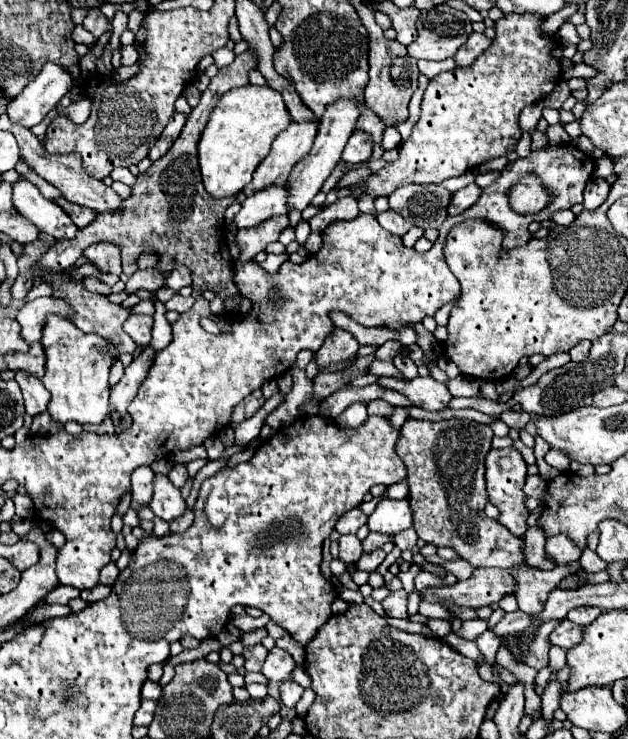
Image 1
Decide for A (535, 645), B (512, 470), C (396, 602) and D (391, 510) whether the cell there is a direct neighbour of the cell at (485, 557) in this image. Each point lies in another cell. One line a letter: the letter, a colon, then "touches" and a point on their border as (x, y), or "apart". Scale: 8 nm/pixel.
A: apart
B: touches (484, 475)
C: apart
D: touches (411, 512)

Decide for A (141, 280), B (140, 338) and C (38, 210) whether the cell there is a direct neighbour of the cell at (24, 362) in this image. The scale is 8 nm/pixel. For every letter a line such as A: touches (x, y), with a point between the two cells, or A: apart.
A: apart
B: apart
C: apart

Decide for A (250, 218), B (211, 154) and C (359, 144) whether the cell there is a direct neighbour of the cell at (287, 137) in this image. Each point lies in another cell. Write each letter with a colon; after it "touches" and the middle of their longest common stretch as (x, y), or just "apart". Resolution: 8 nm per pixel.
A: touches (270, 186)
B: touches (267, 154)
C: apart

